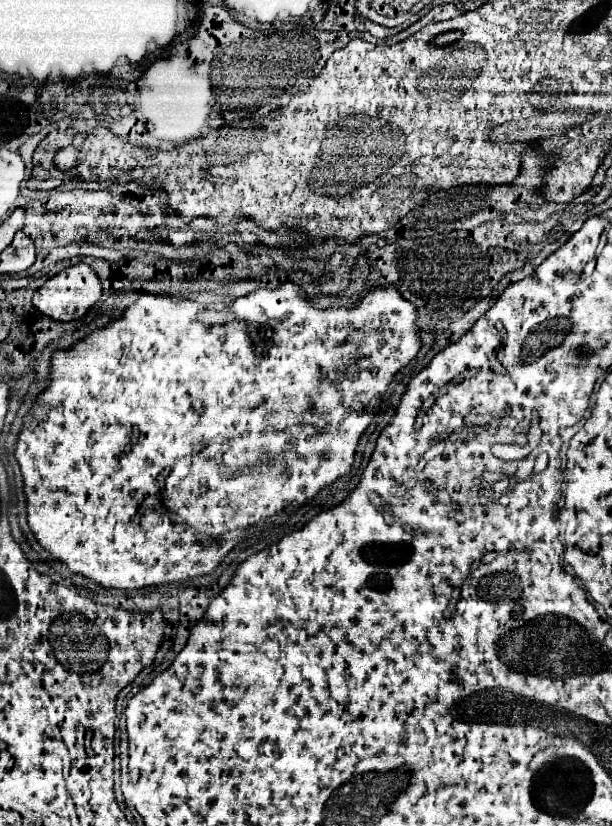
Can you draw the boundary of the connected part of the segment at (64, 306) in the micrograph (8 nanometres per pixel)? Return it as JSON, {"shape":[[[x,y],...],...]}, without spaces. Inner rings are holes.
{"shape":[[[77,262],[75,266],[69,266],[69,268],[61,270],[53,278],[49,278],[41,288],[37,288],[33,292],[33,306],[41,314],[45,314],[53,320],[69,322],[69,320],[81,318],[99,300],[101,290],[103,290],[103,286],[101,286],[97,274],[85,262]]]}

